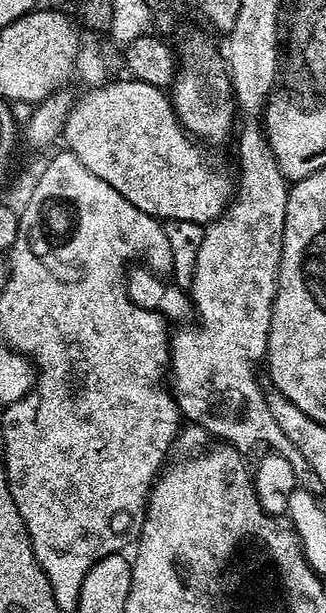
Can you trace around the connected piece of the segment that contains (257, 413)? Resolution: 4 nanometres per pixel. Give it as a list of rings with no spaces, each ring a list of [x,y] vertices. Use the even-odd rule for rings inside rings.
[[[260,119],[249,120],[242,126],[241,137],[237,140],[237,164],[241,167],[241,181],[238,184],[236,181],[235,195],[225,211],[204,229],[205,236],[195,258],[191,299],[197,324],[181,328],[178,332],[176,329],[171,336],[171,391],[182,415],[190,423],[205,429],[210,437],[231,444],[244,456],[259,448],[270,450],[297,468],[303,461],[303,454],[272,417],[264,389],[262,385],[257,385],[257,372],[253,369],[253,363],[265,355],[273,299],[277,293],[281,239],[285,236],[285,226],[291,216],[290,185],[279,170],[279,162],[265,138]],[[245,406],[249,406],[249,414],[238,414],[240,408]]]

